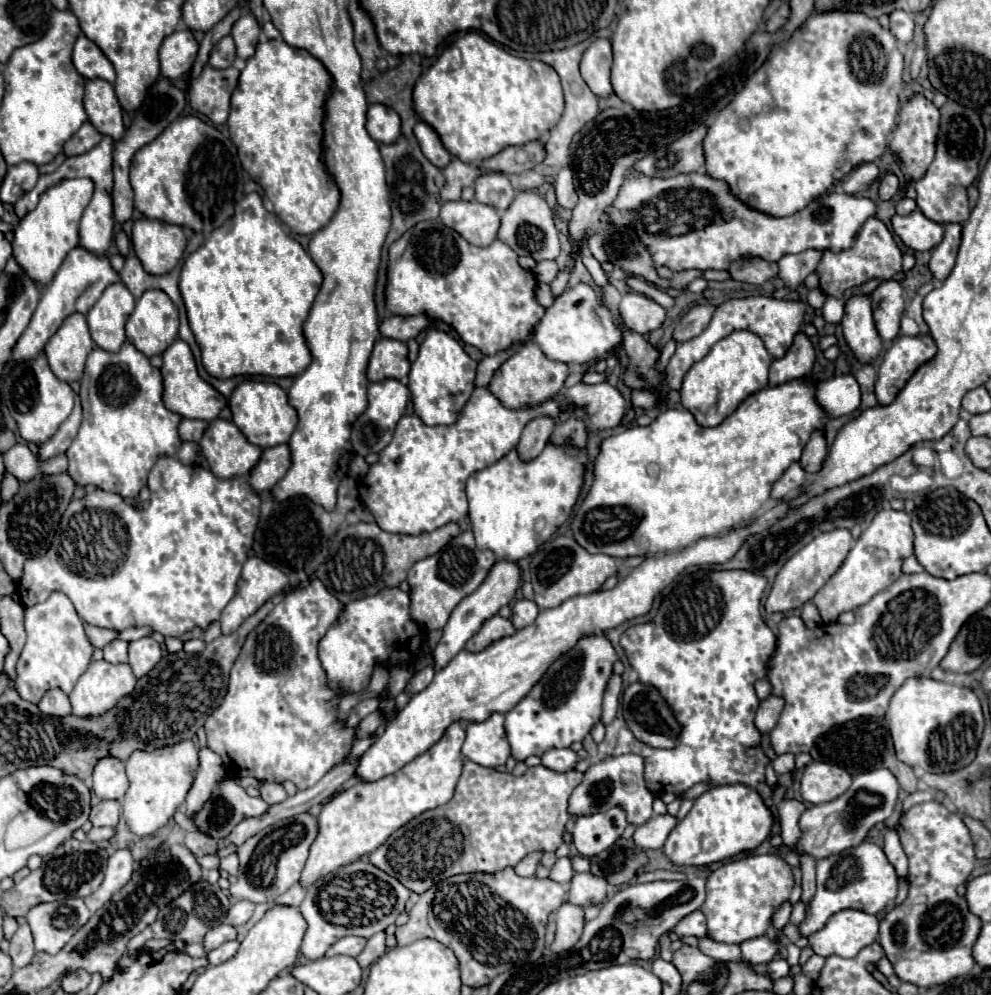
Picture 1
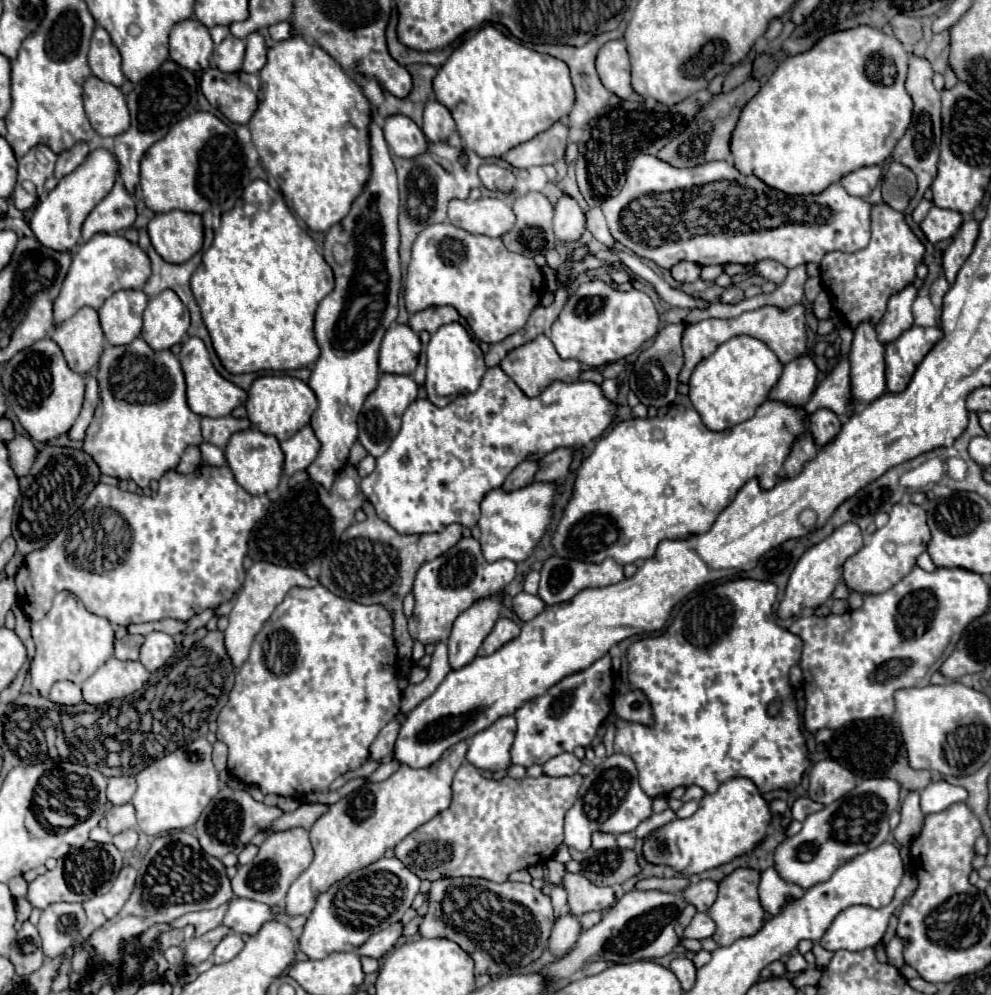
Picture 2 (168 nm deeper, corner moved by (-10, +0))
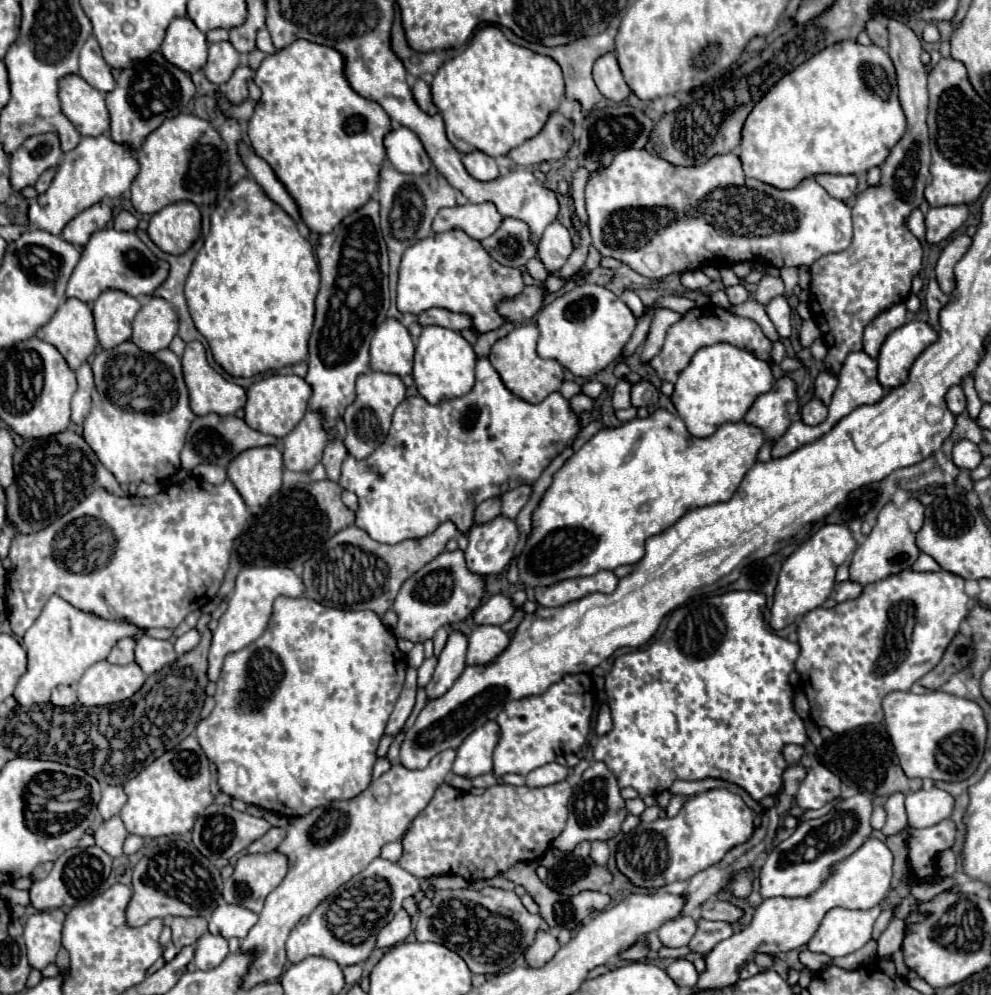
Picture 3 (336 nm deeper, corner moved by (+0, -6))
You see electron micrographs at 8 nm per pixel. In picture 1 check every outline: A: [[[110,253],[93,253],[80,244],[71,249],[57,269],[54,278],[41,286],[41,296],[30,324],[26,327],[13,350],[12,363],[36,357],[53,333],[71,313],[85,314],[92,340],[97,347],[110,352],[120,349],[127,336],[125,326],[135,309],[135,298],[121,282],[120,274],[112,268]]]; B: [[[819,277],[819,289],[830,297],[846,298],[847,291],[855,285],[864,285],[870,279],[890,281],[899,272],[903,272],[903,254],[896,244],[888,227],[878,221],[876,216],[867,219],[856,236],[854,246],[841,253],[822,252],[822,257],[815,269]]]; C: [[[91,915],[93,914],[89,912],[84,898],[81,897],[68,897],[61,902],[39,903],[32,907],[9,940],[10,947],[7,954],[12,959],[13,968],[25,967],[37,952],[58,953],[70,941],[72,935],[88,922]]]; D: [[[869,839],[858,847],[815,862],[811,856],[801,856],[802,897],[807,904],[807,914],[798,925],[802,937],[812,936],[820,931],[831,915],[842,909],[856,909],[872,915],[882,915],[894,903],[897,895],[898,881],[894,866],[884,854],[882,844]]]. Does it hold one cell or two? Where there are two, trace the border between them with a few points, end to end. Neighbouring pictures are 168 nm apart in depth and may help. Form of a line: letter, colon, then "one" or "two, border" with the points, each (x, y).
A: two, border (120, 282), (113, 282), (93, 303), (87, 314)
B: one
C: two, border (24, 921), (30, 929), (33, 949), (36, 952)
D: two, border (816, 862), (814, 865), (815, 891), (807, 903)

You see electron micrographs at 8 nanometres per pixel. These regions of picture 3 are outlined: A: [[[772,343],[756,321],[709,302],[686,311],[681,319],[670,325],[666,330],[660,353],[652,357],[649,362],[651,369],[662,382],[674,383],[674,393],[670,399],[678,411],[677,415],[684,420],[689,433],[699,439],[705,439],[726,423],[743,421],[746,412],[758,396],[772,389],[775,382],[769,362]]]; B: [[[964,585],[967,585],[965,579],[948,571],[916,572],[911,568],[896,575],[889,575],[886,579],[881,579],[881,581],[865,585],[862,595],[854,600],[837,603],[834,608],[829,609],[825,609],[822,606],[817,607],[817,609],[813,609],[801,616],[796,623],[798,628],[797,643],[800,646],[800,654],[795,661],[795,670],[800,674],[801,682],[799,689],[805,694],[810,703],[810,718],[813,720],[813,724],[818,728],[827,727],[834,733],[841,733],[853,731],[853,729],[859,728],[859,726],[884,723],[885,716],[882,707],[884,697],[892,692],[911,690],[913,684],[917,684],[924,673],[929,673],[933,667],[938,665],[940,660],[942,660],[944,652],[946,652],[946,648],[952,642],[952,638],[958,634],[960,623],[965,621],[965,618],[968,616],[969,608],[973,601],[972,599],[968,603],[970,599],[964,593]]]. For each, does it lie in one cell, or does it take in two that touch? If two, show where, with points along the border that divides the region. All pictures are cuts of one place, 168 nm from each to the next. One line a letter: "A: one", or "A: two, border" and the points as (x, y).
A: two, border (768, 362), (730, 342), (715, 342), (702, 346), (691, 357), (679, 373), (675, 384)
B: one

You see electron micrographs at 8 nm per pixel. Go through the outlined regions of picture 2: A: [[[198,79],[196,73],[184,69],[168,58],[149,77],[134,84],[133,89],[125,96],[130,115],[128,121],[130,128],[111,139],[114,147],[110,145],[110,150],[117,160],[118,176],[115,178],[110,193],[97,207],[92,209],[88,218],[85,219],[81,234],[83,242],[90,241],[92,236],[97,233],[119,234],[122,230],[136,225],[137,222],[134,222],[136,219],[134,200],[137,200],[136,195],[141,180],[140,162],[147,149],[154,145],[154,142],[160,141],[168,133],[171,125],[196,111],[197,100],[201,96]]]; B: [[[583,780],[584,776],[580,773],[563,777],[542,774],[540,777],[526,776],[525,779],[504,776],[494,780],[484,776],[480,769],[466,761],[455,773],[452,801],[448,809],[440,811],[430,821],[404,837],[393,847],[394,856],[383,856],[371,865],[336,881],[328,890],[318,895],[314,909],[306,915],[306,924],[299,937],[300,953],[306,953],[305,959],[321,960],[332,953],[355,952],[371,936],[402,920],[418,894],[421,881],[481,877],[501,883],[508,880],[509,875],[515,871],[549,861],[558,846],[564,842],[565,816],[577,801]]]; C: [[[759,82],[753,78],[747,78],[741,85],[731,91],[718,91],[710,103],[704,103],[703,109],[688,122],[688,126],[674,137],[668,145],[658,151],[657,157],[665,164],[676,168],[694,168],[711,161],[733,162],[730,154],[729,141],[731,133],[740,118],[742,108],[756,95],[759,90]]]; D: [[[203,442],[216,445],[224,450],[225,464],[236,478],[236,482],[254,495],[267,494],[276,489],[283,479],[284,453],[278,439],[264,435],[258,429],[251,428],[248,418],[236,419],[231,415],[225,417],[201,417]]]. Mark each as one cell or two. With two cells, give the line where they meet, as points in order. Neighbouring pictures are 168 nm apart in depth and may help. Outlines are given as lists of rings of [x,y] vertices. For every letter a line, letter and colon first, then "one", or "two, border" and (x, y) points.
A: two, border (118, 174), (124, 187), (135, 197)
B: two, border (394, 856), (408, 868), (421, 880)
C: one
D: two, border (250, 428), (237, 430), (227, 440), (223, 449)

